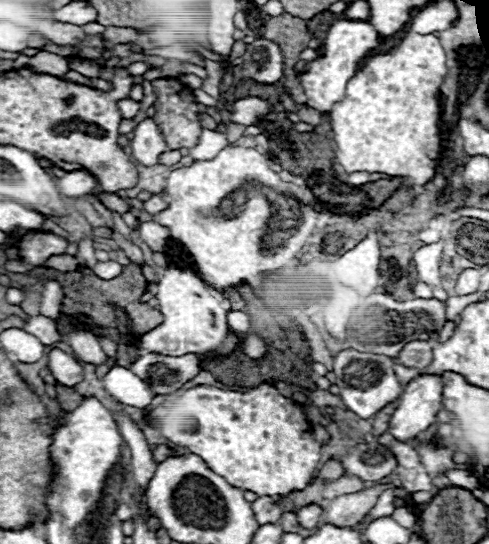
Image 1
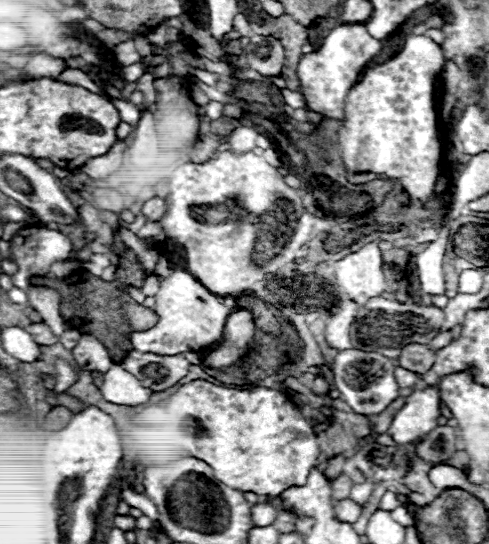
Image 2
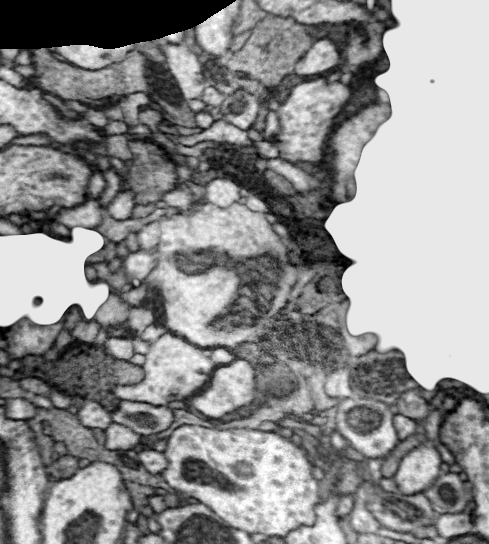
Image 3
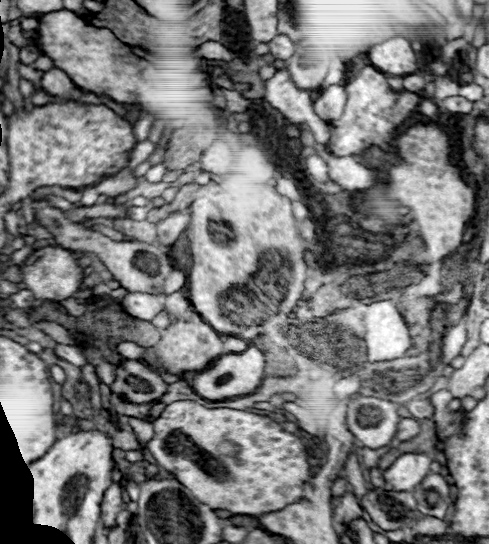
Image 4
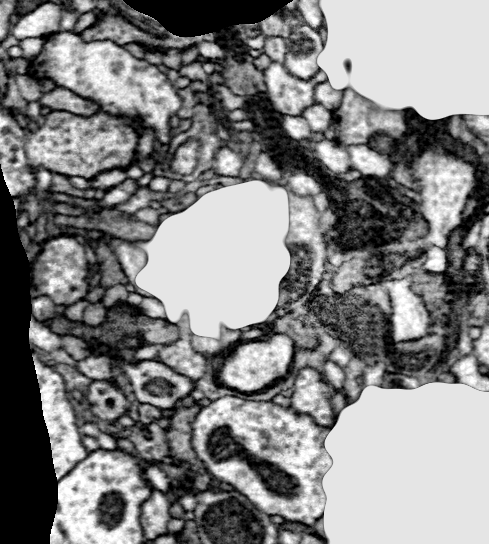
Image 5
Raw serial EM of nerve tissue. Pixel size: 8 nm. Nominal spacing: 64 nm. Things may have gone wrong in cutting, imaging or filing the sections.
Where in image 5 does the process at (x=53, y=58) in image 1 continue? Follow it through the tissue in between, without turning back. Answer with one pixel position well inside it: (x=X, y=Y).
(x=60, y=99)

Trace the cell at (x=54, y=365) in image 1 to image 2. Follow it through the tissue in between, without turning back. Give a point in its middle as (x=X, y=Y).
(x=66, y=375)

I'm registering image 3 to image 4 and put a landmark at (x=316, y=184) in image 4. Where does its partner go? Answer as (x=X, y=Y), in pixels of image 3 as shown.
(x=281, y=196)

